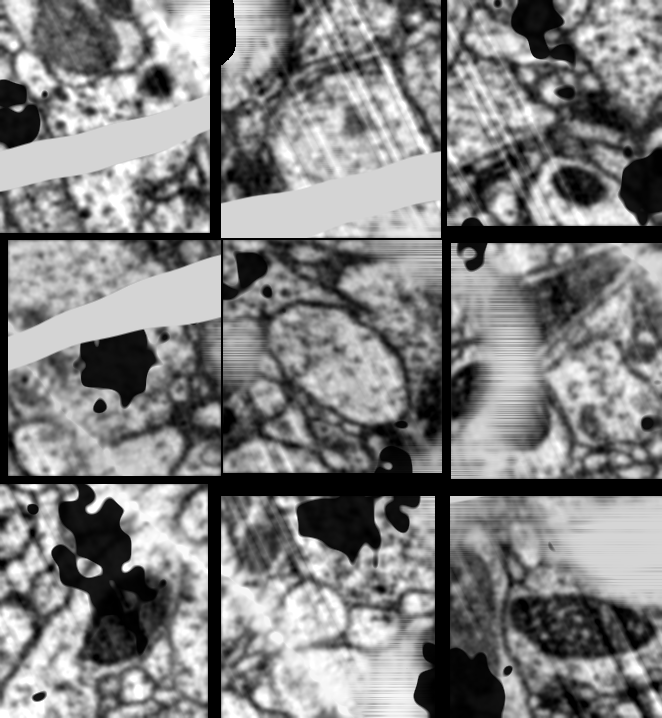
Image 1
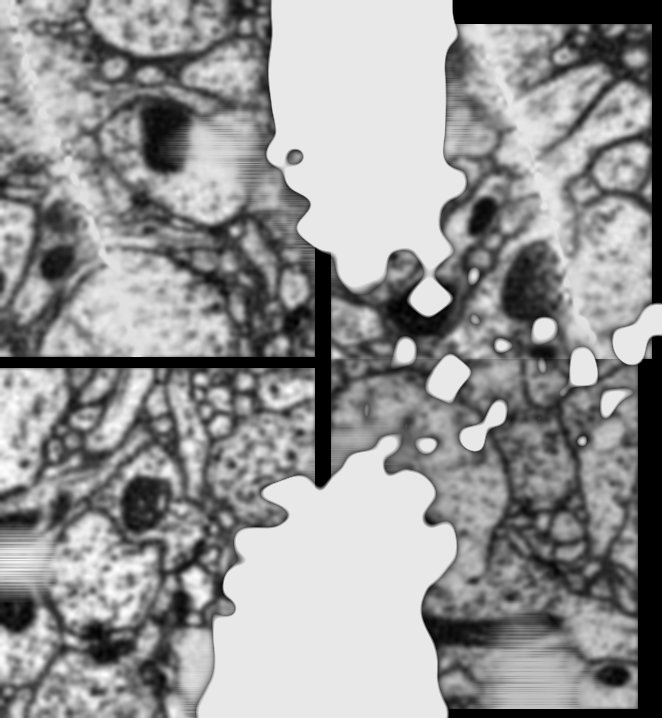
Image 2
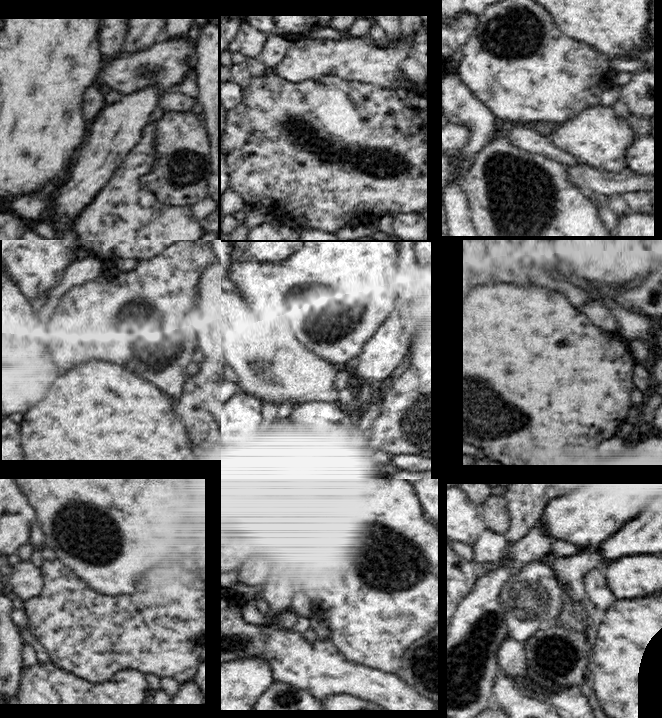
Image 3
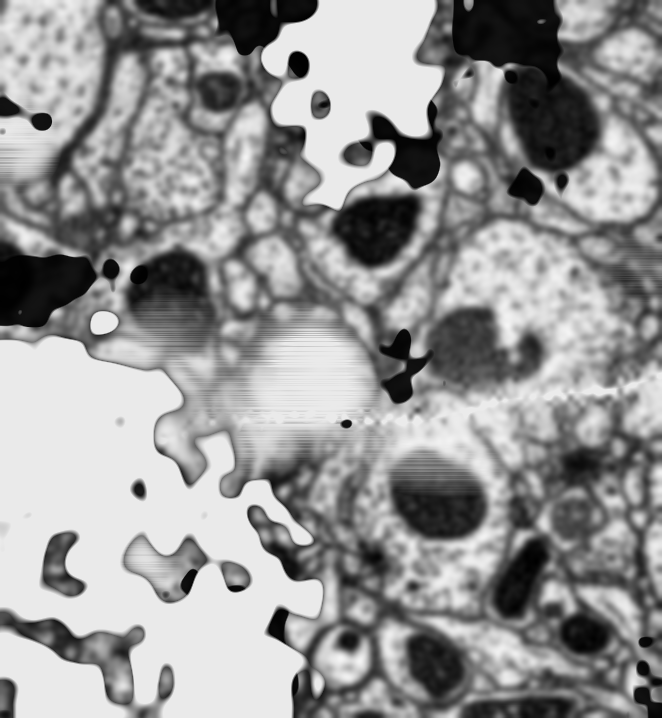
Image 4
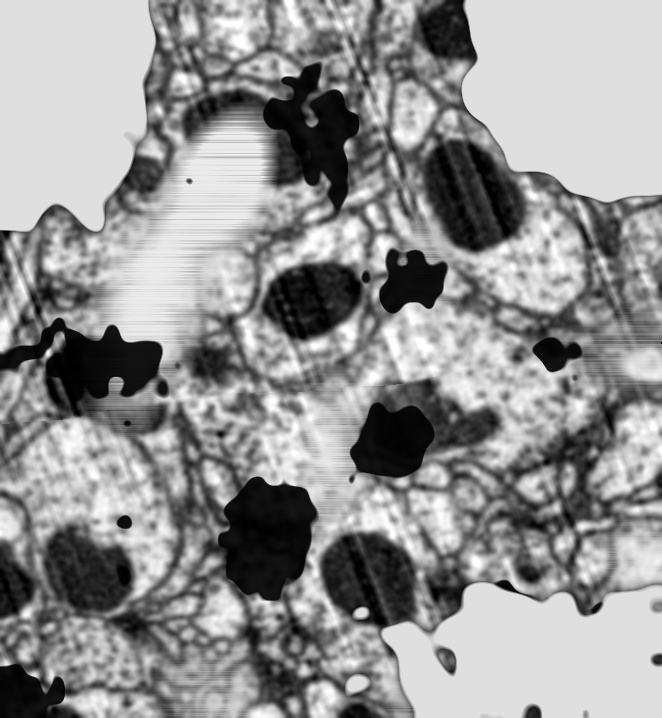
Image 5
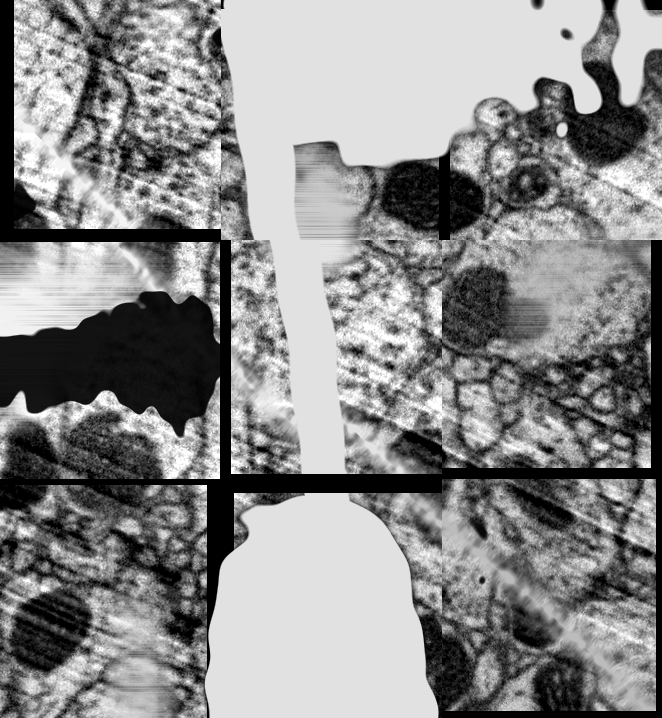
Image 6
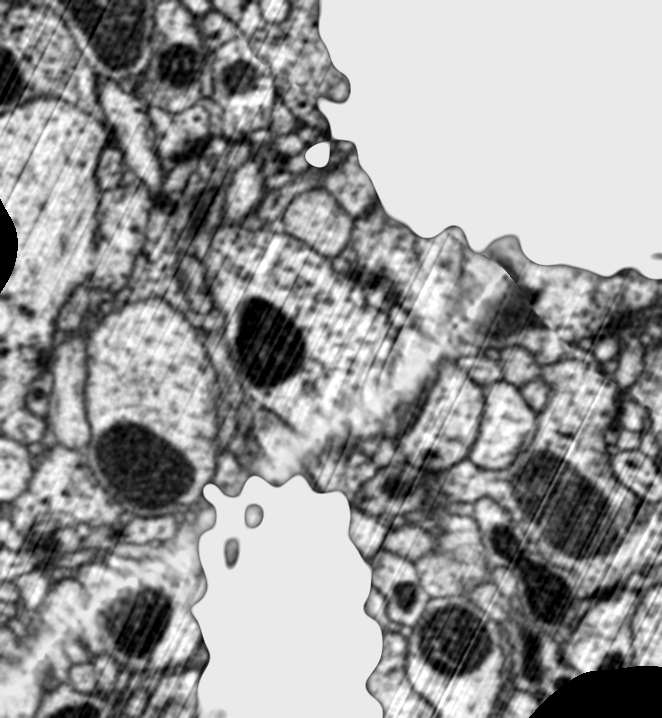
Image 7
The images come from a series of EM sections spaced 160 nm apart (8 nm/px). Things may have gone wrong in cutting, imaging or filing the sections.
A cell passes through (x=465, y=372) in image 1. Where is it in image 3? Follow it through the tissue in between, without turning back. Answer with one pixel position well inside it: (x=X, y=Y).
(x=4, y=232)

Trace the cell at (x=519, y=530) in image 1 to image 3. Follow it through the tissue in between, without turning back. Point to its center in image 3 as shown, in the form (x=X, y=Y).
(x=25, y=581)

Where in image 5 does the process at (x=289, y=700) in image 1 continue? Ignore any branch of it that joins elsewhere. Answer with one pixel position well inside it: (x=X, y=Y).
(x=314, y=289)

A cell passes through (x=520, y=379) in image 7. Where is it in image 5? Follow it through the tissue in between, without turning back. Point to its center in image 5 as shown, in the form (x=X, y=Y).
(x=470, y=496)

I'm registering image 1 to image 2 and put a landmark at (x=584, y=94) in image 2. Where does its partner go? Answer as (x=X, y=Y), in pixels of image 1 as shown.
(x=194, y=435)

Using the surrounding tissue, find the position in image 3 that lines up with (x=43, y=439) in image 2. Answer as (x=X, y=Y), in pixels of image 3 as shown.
(x=74, y=102)

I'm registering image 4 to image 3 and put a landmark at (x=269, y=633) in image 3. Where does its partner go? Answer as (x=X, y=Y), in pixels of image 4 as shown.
(x=330, y=578)

